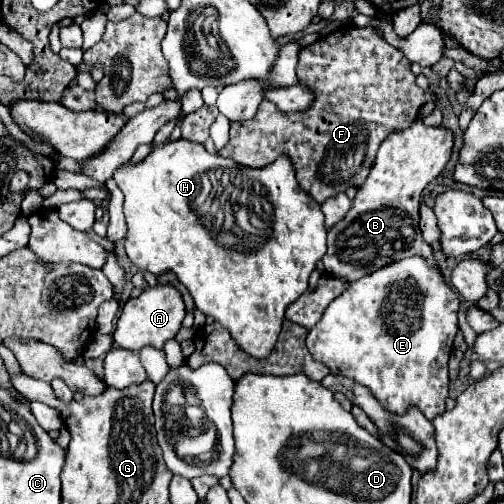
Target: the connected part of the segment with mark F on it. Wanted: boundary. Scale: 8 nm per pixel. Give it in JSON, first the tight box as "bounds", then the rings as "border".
{"bounds":[220,24,438,204],"border":[[[348,24],[344,28],[336,28],[336,32],[330,32],[318,42],[304,46],[298,60],[298,78],[316,92],[312,108],[306,112],[284,114],[272,102],[262,100],[258,114],[252,120],[232,124],[230,142],[220,150],[220,156],[232,158],[238,164],[250,168],[264,168],[278,156],[288,156],[302,190],[306,190],[308,196],[318,204],[348,188],[360,188],[376,160],[376,152],[384,138],[394,130],[408,128],[426,102],[438,102],[438,96],[432,90],[422,90],[416,84],[410,62],[398,48],[390,46],[374,26],[358,28],[354,24]]]}

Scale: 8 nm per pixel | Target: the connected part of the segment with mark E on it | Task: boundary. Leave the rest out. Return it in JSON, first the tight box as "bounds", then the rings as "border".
{"bounds":[306,256,460,420],"border":[[[410,256],[408,260],[400,260],[396,264],[388,264],[356,282],[352,282],[336,300],[332,300],[332,304],[328,304],[328,308],[324,310],[324,316],[322,320],[308,332],[308,338],[306,338],[306,346],[310,350],[310,354],[314,356],[314,360],[322,362],[330,372],[338,374],[338,376],[346,376],[346,378],[352,378],[354,382],[366,386],[372,396],[384,406],[384,410],[388,410],[390,414],[404,414],[410,406],[416,406],[422,410],[422,414],[428,418],[428,420],[434,420],[438,414],[442,414],[446,410],[446,398],[448,398],[448,358],[450,358],[450,352],[454,348],[454,336],[458,334],[458,306],[460,306],[460,298],[456,296],[454,288],[450,284],[446,284],[444,280],[444,274],[438,266],[430,266],[428,260],[424,260],[422,256]]]}

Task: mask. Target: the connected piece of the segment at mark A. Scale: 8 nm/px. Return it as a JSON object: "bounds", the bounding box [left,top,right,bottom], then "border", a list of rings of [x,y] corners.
{"bounds":[114,284,186,350],"border":[[[158,284],[154,288],[146,288],[138,298],[130,298],[124,304],[122,314],[116,322],[114,342],[126,350],[140,350],[144,346],[162,348],[166,340],[176,336],[176,332],[182,326],[184,316],[186,316],[186,306],[184,306],[182,294],[176,290],[176,286]]]}

